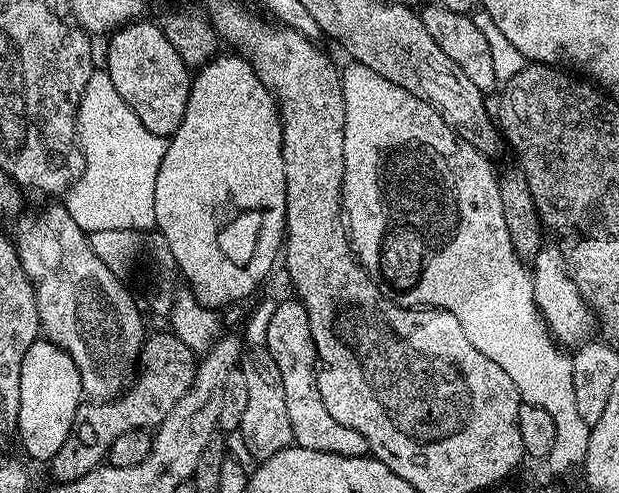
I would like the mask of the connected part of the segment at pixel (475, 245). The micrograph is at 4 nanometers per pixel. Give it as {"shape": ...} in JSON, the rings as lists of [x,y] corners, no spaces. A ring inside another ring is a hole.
{"shape":[[[357,61],[347,62],[347,67],[341,68],[344,91],[344,173],[342,174],[342,210],[345,222],[348,224],[350,246],[359,263],[366,268],[366,274],[382,288],[385,295],[390,296],[395,303],[403,307],[419,309],[437,309],[452,313],[460,325],[464,325],[464,334],[468,341],[484,353],[488,361],[496,361],[508,377],[516,385],[521,402],[531,403],[547,410],[552,415],[556,427],[555,445],[548,456],[550,467],[558,475],[566,475],[573,467],[581,468],[586,461],[586,450],[590,444],[591,424],[580,417],[576,406],[576,385],[572,385],[572,361],[570,355],[552,338],[546,330],[546,322],[538,312],[534,300],[534,284],[527,264],[516,257],[512,237],[508,237],[508,225],[504,221],[504,205],[500,202],[498,175],[489,158],[477,151],[471,143],[464,141],[444,121],[444,117],[433,105],[421,95],[414,94],[407,87],[401,87],[388,75],[381,75],[375,67]]]}

